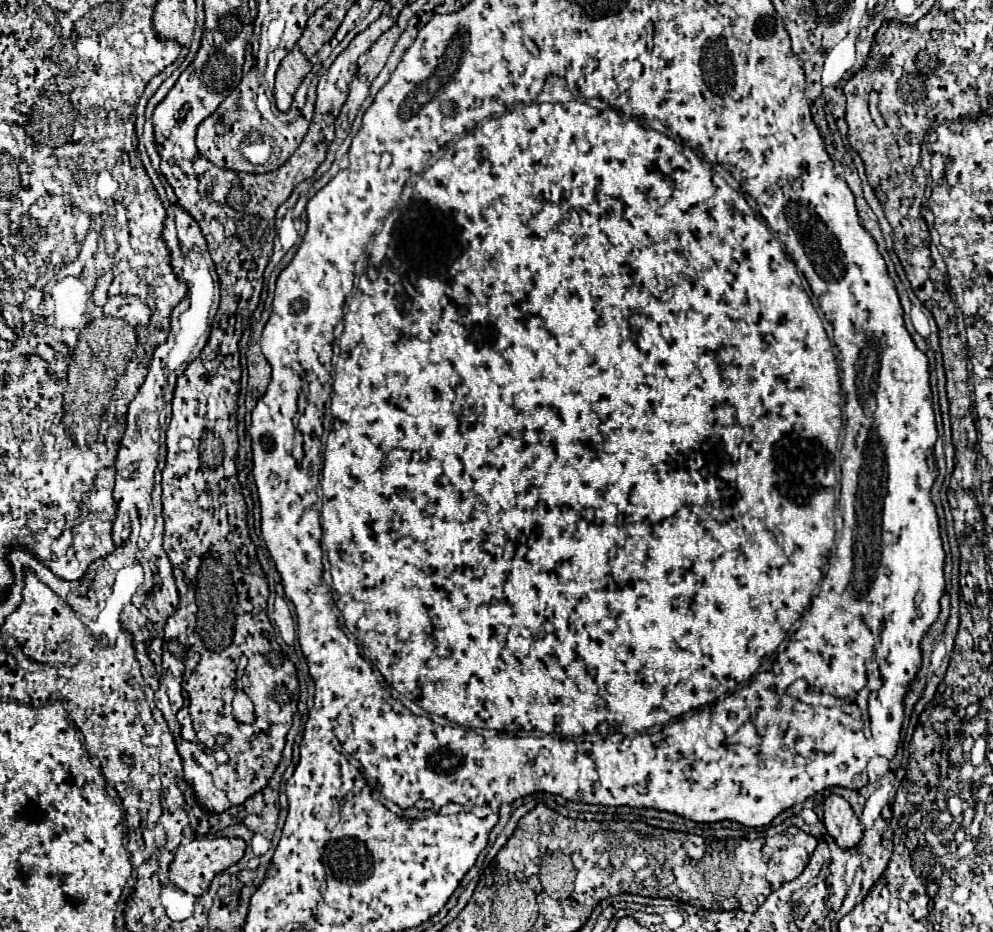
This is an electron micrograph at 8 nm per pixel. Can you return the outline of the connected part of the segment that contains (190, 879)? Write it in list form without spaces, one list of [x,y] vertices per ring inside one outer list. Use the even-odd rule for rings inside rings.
[[[199,838],[199,840],[189,840],[189,842],[183,842],[177,852],[175,852],[175,858],[169,866],[169,880],[193,894],[193,896],[201,896],[203,892],[207,892],[213,876],[217,872],[223,872],[225,868],[229,868],[231,864],[237,864],[243,854],[245,854],[245,840],[243,838]]]

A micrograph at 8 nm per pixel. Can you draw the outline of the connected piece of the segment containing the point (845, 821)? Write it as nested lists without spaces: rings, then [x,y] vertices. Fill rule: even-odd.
[[[833,794],[833,796],[825,798],[823,808],[825,808],[823,824],[829,832],[829,836],[843,850],[855,848],[859,844],[859,840],[863,838],[863,830],[861,830],[861,822],[855,816],[849,802],[845,802],[841,796]]]

